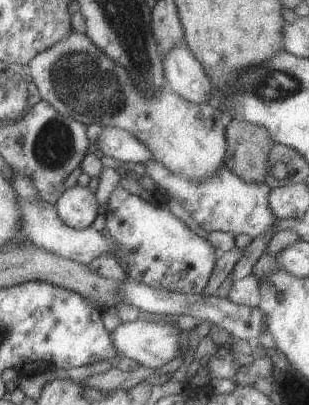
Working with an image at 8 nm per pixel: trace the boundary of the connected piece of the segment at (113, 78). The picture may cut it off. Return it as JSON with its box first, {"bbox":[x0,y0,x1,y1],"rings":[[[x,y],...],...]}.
{"bbox":[27,32,230,182],"rings":[[[70,32],[64,40],[60,40],[52,48],[38,52],[27,66],[29,77],[36,85],[40,98],[50,104],[56,112],[62,116],[70,116],[86,126],[88,124],[106,125],[130,132],[148,148],[150,154],[154,156],[154,160],[160,162],[168,172],[182,176],[184,180],[200,182],[206,180],[208,176],[212,176],[218,168],[224,168],[225,128],[230,121],[228,115],[222,114],[218,108],[214,108],[208,103],[186,102],[169,88],[158,90],[156,94],[140,92],[132,84],[128,72],[122,66],[114,64],[82,32]]]}

